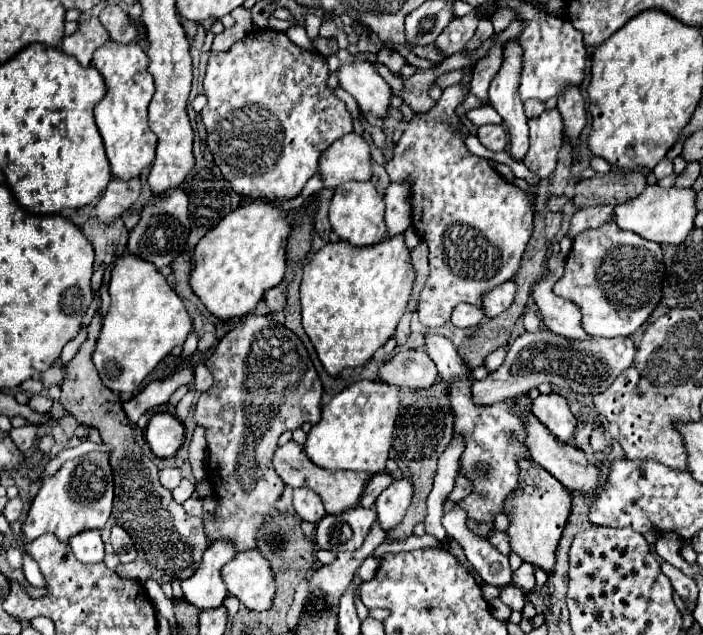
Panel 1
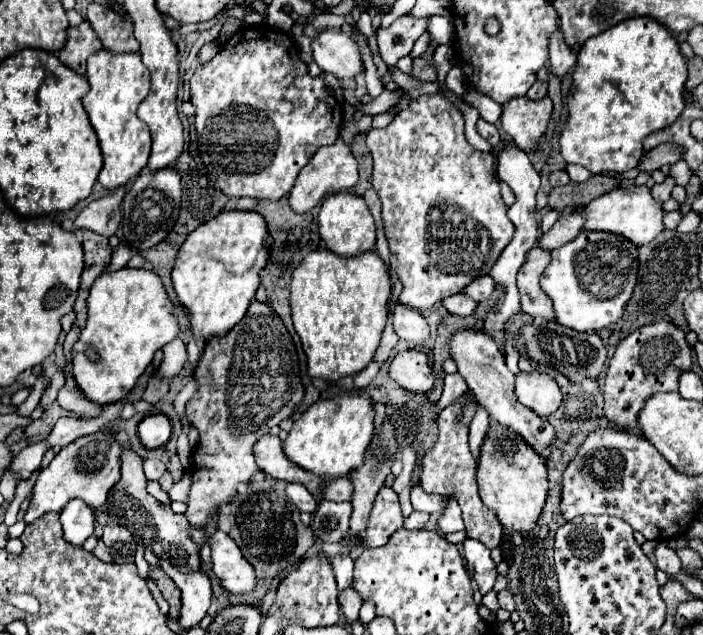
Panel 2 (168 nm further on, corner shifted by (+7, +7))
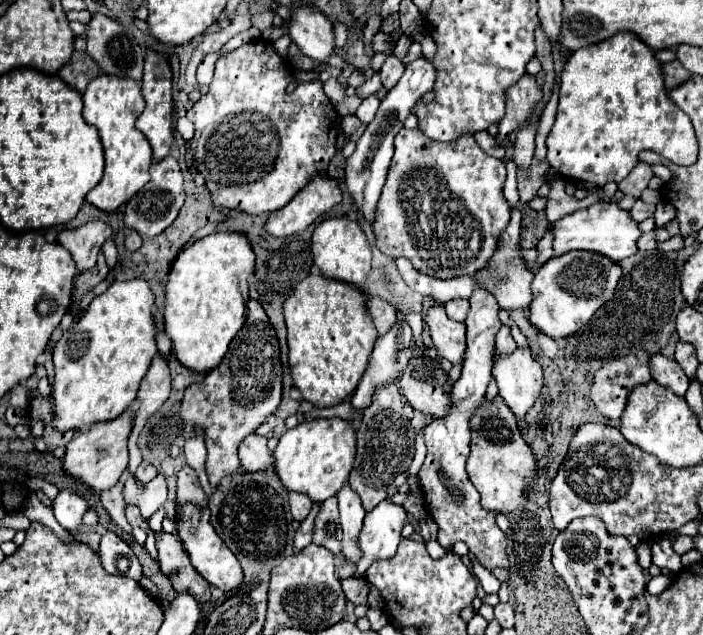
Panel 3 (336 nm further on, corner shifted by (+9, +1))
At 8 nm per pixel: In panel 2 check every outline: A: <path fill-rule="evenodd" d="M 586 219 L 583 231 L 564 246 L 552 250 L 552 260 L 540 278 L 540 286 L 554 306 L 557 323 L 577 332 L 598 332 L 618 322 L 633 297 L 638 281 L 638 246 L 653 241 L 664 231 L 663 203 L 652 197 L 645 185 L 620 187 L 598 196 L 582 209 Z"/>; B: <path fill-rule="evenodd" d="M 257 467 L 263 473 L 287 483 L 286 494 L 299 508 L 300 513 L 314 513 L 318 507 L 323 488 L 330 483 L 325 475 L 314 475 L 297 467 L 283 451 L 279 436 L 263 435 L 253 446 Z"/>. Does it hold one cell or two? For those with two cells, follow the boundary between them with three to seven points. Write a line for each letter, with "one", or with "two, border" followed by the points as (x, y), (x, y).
A: two, border (583, 231), (613, 231), (623, 235), (637, 246)
B: two, border (287, 483), (299, 482), (318, 498)

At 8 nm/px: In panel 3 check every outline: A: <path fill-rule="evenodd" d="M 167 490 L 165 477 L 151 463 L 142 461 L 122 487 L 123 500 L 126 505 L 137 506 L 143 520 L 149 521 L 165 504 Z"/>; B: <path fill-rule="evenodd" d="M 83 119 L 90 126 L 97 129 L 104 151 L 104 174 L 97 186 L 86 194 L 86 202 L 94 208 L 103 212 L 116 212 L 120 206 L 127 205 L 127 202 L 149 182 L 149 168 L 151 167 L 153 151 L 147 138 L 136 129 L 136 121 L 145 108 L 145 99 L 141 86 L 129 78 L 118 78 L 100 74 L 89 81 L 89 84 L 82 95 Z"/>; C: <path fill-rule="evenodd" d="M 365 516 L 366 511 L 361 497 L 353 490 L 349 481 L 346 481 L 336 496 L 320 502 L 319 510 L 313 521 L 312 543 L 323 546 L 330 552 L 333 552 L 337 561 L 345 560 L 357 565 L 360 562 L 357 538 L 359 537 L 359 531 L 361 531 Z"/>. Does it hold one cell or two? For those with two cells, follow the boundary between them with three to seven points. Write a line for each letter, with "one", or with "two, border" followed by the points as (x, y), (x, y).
A: two, border (157, 473), (155, 477), (143, 483), (139, 483), (132, 474)
B: one
C: two, border (336, 496), (339, 525), (342, 530), (341, 553), (343, 559)

